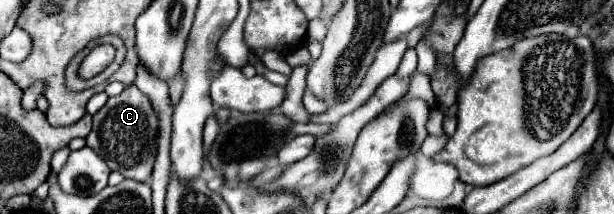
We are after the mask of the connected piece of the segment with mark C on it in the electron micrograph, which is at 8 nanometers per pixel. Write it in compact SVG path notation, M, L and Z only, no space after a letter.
M132 84L122 94L110 98L104 108L94 114L94 126L92 132L86 136L86 146L90 146L98 156L102 156L110 170L120 172L124 178L150 182L152 166L158 152L158 124L160 118L152 108L150 98Z

